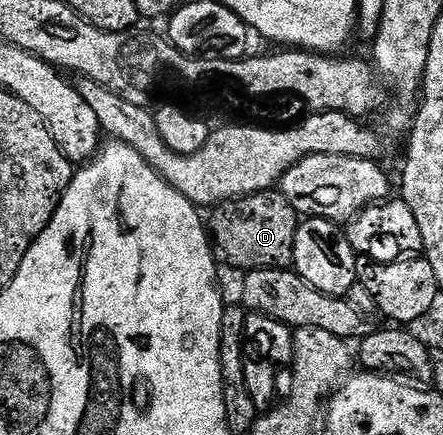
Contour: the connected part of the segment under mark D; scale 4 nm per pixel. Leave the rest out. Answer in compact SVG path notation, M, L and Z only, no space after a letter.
M278 190L255 192L252 196L241 196L238 200L225 200L207 213L206 227L212 241L212 257L217 265L228 268L244 268L245 273L267 268L292 268L294 234L301 217L286 202Z

